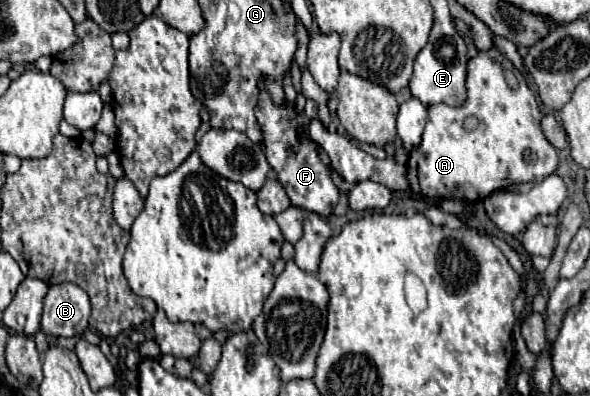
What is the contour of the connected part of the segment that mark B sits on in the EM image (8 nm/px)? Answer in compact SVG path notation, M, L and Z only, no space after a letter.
M74 283L52 285L44 297L42 331L56 337L82 335L88 329L90 299Z

